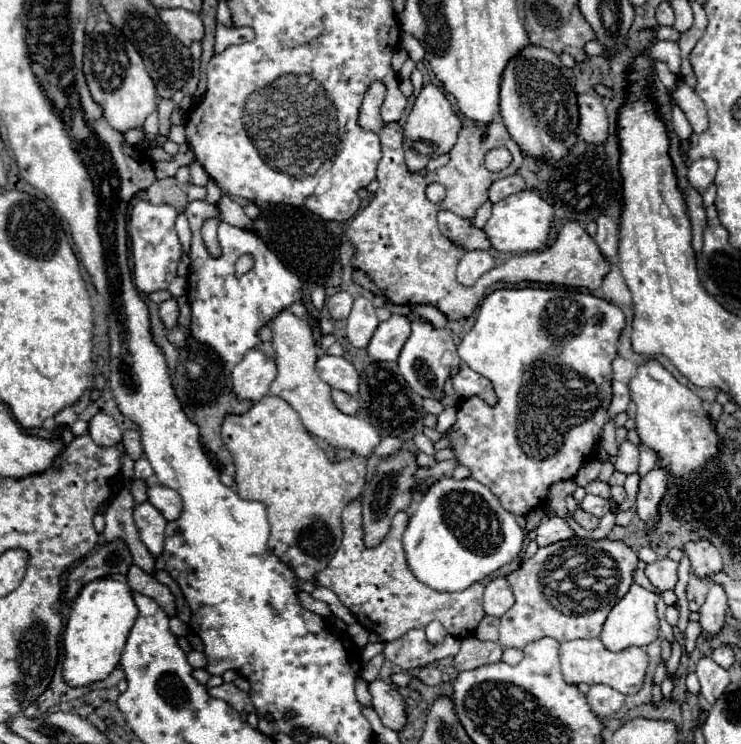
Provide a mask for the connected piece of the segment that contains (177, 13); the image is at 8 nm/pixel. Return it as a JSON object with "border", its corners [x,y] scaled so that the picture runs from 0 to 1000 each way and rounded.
{"border":[[[219,11],[213,22],[219,30],[224,30],[232,48],[238,48],[251,62],[275,51],[275,35],[273,35],[270,19],[265,16],[256,16],[248,11]]]}

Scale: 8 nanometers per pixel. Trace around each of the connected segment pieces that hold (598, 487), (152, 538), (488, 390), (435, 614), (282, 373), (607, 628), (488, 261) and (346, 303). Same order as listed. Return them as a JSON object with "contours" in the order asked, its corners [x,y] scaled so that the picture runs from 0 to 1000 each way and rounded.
{"contours":[[[[796,648],[794,653],[791,653],[791,661],[794,664],[804,664],[804,667],[812,667],[812,669],[818,669],[818,672],[823,672],[823,653],[821,651],[815,651],[815,648]]],[[[194,675],[189,680],[181,680],[181,702],[189,715],[189,726],[202,739],[202,745],[213,750],[221,742],[221,694],[216,694],[216,688],[205,683],[205,677]]],[[[621,489],[618,500],[610,505],[610,519],[613,519],[613,527],[618,535],[632,535],[637,530],[645,530],[661,543],[669,540],[664,516],[659,516],[659,511],[653,511],[653,505],[637,500],[629,489]]],[[[478,672],[462,688],[462,712],[464,712],[462,734],[429,774],[429,785],[453,796],[459,809],[478,825],[483,839],[489,839],[497,849],[507,849],[516,858],[516,863],[505,866],[505,871],[491,871],[489,876],[491,887],[499,887],[502,882],[513,879],[521,863],[545,855],[556,844],[575,844],[578,836],[583,833],[596,836],[610,855],[632,858],[653,831],[653,817],[650,817],[653,788],[648,782],[637,785],[623,796],[607,798],[607,796],[588,796],[559,777],[543,737],[543,718],[548,707],[551,707],[548,688],[545,694],[532,694],[529,710],[524,720],[516,726],[516,731],[507,737],[491,737],[489,680],[486,672]]],[[[381,417],[367,433],[364,441],[370,446],[370,468],[372,468],[372,492],[375,492],[375,505],[367,513],[364,530],[386,538],[408,562],[408,570],[413,578],[437,594],[443,594],[453,605],[475,605],[480,613],[499,616],[505,602],[513,594],[513,583],[505,578],[502,570],[483,559],[470,559],[453,548],[445,532],[445,519],[432,511],[426,503],[426,484],[429,484],[429,470],[426,460],[421,452],[421,444],[413,430],[397,425],[389,417]]],[[[853,785],[848,798],[823,820],[823,825],[815,836],[815,844],[810,849],[810,860],[815,863],[815,868],[823,876],[834,876],[848,868],[874,868],[877,863],[883,863],[891,855],[888,831],[885,831],[885,812],[888,812],[885,798],[869,793],[861,785]]],[[[659,336],[629,339],[618,355],[618,363],[615,363],[618,379],[626,384],[637,384],[650,368],[656,368],[667,358],[669,358],[669,352]]],[[[453,392],[440,403],[440,414],[451,430],[467,430],[475,417],[478,401],[470,392]]]]}

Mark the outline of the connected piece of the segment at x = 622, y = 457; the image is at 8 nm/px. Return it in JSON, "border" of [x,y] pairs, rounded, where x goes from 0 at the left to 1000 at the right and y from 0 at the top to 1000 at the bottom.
{"border":[[[839,594],[834,605],[834,618],[829,629],[839,637],[856,637],[861,634],[861,602],[853,594]]]}

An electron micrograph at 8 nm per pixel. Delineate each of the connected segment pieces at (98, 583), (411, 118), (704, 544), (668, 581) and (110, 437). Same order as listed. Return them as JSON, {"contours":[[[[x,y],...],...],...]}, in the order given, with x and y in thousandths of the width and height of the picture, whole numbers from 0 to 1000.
{"contours":[[[[148,772],[116,785],[97,812],[86,844],[86,892],[84,911],[92,922],[119,922],[140,914],[162,890],[167,860],[184,833],[184,812],[178,812],[178,793],[170,774]]],[[[578,113],[570,118],[570,124],[564,126],[564,132],[559,134],[559,142],[551,153],[551,161],[545,167],[545,207],[548,207],[548,223],[556,231],[567,231],[575,226],[578,215],[591,212],[594,207],[602,207],[610,194],[615,194],[615,183],[621,175],[621,159],[610,151],[607,137],[602,134],[599,124],[586,116]]],[[[942,726],[942,728],[926,731],[923,739],[926,739],[934,766],[942,777],[950,780],[974,766],[974,747],[966,737],[961,737],[961,731],[955,731],[955,726]]],[[[891,750],[891,753],[880,755],[880,758],[872,758],[869,772],[872,772],[872,777],[877,780],[877,785],[883,790],[888,790],[888,793],[910,793],[912,780],[915,780],[912,763],[915,763],[915,758],[910,753]]],[[[132,556],[121,565],[119,583],[135,599],[157,599],[165,591],[165,578],[159,575],[157,565],[143,556]]]]}

